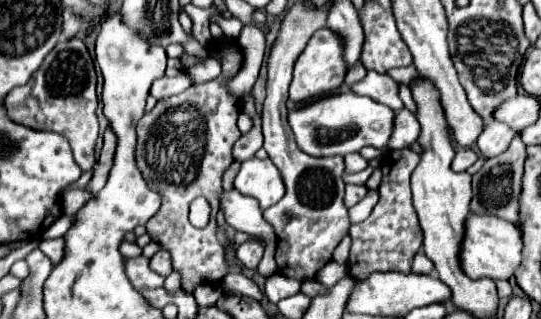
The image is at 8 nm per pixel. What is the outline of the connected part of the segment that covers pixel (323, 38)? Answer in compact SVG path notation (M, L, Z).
M320 28L318 32L314 32L314 36L310 38L304 52L298 56L298 60L294 64L294 78L290 84L290 100L302 102L302 100L310 100L310 98L318 98L318 96L336 92L342 86L346 72L348 72L348 64L344 60L342 38L330 28Z

